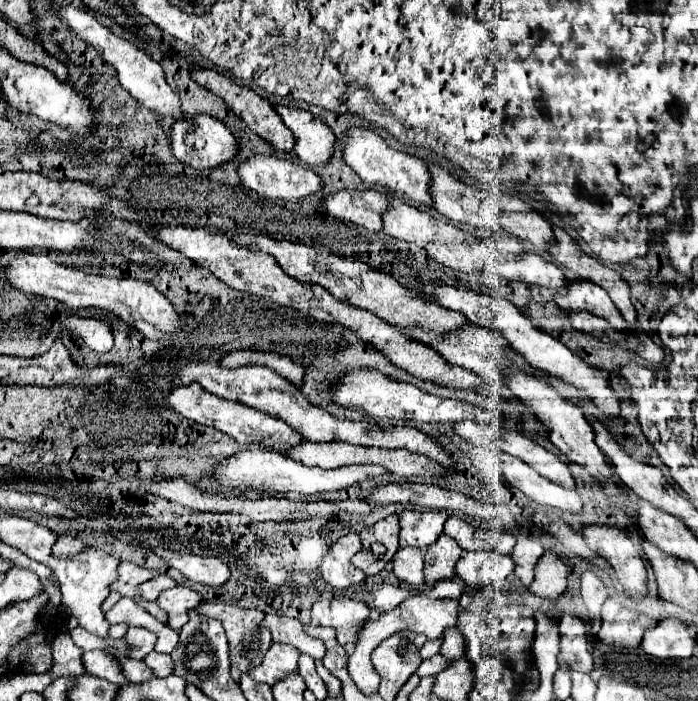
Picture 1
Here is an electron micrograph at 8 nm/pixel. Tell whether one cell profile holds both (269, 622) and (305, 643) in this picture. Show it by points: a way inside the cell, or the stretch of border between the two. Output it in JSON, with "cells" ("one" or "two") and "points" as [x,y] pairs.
{"cells":"one","points":[[290,631]]}

